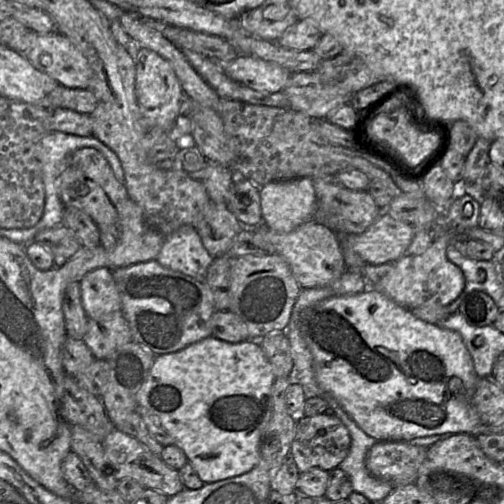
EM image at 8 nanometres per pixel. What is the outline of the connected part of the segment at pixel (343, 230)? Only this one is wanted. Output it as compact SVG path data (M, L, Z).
M311 178L316 179L314 187L316 194L315 210L313 214L313 220L337 235L350 235L350 234L360 234L364 232L375 220L380 216L382 210L377 206L372 196L368 191L354 191L350 190L343 185L339 184L335 178L334 179L321 179L321 178Z

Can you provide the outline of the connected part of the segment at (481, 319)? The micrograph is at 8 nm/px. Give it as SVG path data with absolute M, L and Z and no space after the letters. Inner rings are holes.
M473 291L460 302L456 313L474 326L488 326L493 325L500 310L487 293Z

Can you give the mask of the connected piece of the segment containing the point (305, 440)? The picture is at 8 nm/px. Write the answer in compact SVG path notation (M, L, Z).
M334 414L296 417L295 436L290 447L290 457L300 473L313 468L331 471L345 459L350 448L350 435L345 425Z

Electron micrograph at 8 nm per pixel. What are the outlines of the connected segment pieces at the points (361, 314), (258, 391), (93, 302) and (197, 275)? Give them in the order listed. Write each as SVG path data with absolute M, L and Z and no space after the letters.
M368 287L358 294L331 296L309 306L299 316L299 330L310 350L318 385L339 403L360 429L377 441L410 441L415 438L439 434L470 434L477 436L480 433L487 432L487 426L481 421L472 404L478 376L474 370L472 357L458 332L417 318L409 309L400 306L373 287Z
M208 336L194 342L185 348L161 355L156 355L149 373L137 393L138 406L144 407L157 415L163 427L172 438L172 445L182 449L198 476L204 483L213 483L252 470L260 461L260 444L262 436L271 418L271 390L275 381L275 374L260 344L245 340L238 343L227 342L214 336Z
M96 268L80 280L81 299L89 319L122 311L121 297L109 268Z
M186 225L166 237L155 260L166 268L204 282L213 259L205 249L196 227Z

